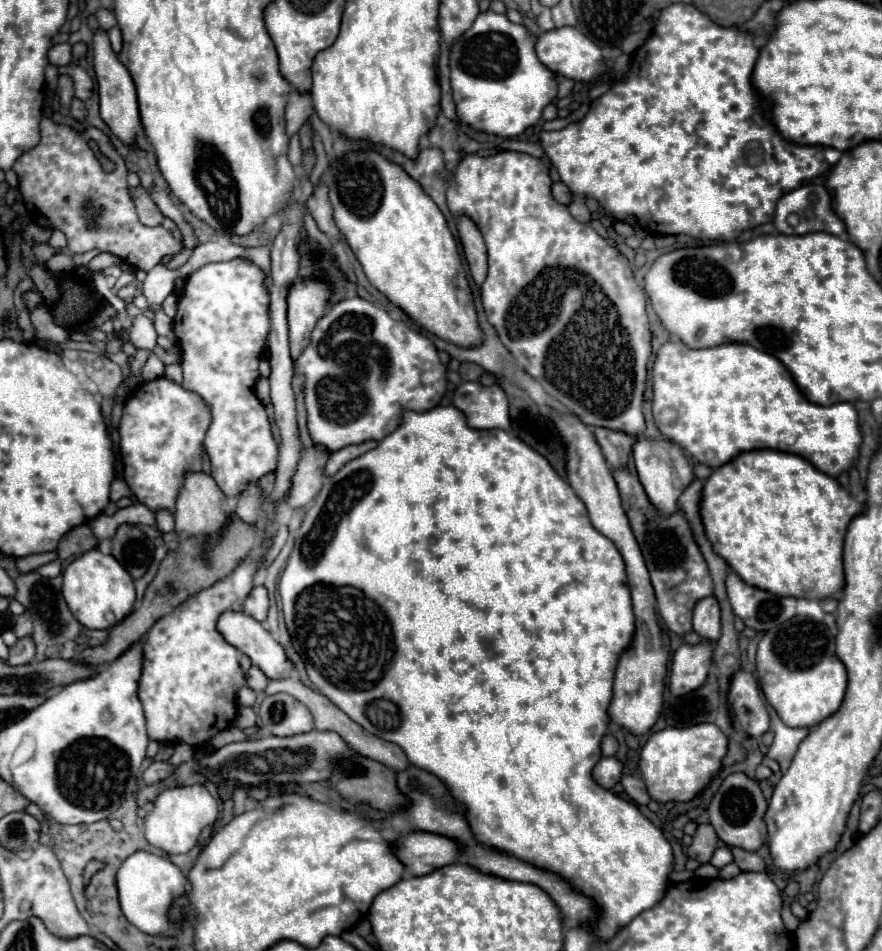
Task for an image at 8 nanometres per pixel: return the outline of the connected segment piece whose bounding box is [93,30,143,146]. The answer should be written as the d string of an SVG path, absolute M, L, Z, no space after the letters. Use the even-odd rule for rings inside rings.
M97 30L95 38L93 38L93 66L95 66L95 74L97 74L97 90L99 90L99 106L101 106L103 122L123 144L127 144L127 146L135 144L137 136L143 132L135 86L133 86L133 80L131 80L127 68L117 60L117 54L111 50L107 34L101 30Z

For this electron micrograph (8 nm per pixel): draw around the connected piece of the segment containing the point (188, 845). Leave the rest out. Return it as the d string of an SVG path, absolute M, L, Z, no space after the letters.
M195 784L195 786L169 788L157 796L153 812L147 814L145 836L147 836L149 844L163 848L169 854L185 854L195 846L201 830L207 824L213 824L217 820L218 814L218 804L215 802L215 798L207 792L205 786Z

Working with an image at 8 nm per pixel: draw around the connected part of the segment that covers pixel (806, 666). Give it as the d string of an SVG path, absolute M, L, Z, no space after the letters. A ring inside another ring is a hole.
M793 618L783 628L765 632L757 648L759 684L779 718L793 728L811 728L831 716L847 688L847 670L835 656L835 638L823 622Z

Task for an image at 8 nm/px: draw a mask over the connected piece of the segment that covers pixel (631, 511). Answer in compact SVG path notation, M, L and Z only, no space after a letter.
M627 468L613 470L613 478L617 482L623 510L627 512L631 530L639 542L639 548L645 556L645 564L651 574L651 582L657 594L657 612L673 634L687 634L691 630L691 612L697 600L713 594L713 582L709 576L709 568L705 558L693 538L693 530L681 510L671 516L663 516L647 498L639 478Z

